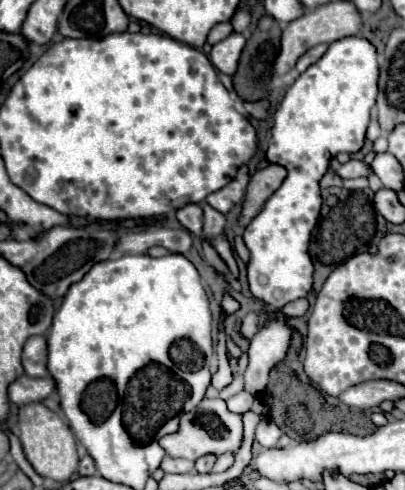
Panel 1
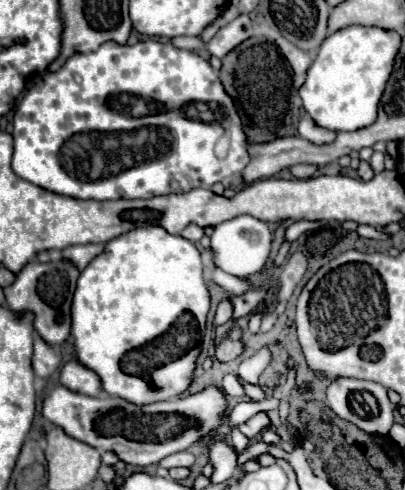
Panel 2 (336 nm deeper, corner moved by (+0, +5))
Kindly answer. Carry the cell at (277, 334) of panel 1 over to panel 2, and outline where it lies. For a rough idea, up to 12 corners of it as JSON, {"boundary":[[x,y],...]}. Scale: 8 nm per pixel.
{"boundary":[[264,412],[242,424],[244,434],[262,432],[270,426]]}

